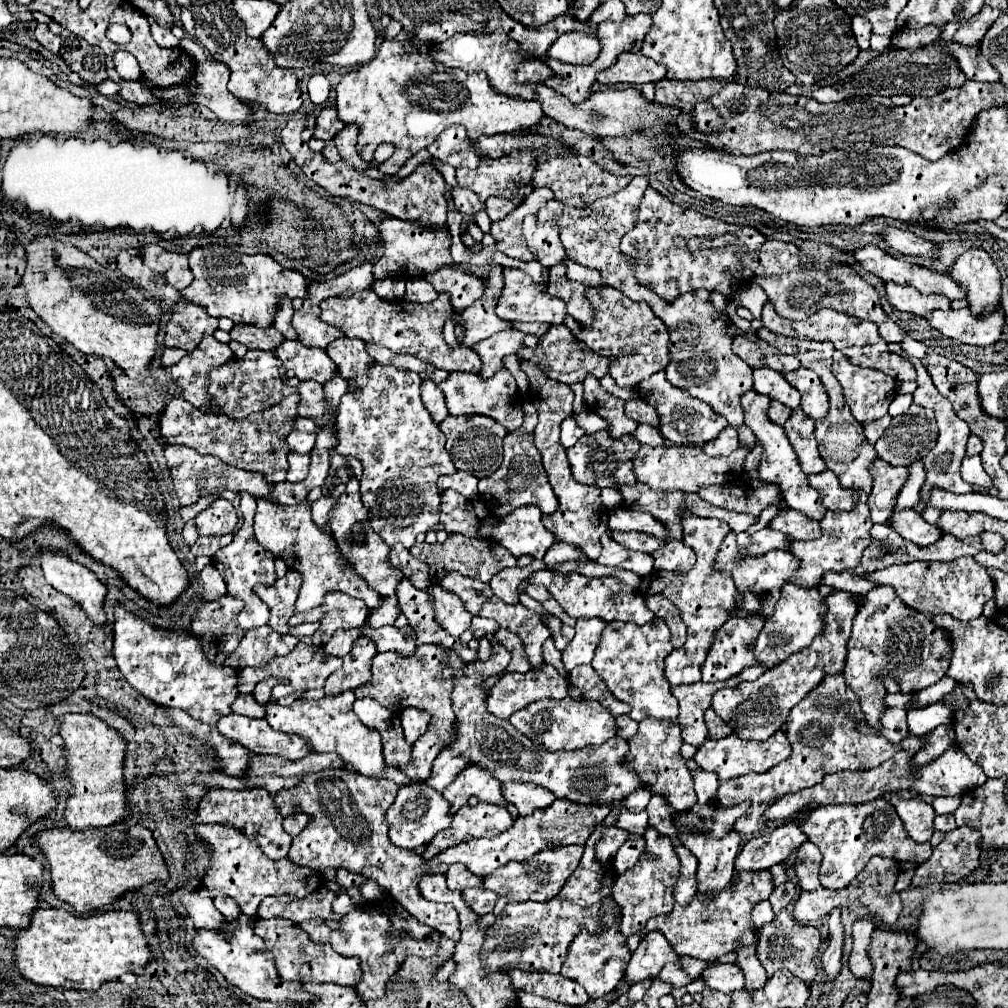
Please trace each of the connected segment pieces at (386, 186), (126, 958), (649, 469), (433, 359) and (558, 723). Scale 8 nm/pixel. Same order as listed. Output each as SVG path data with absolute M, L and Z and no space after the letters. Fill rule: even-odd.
M290 119L288 125L282 129L282 143L288 149L288 153L294 157L296 165L304 171L304 175L310 177L320 187L324 187L330 195L360 201L364 205L370 205L374 209L380 209L380 211L396 217L396 219L404 219L404 221L418 219L426 227L438 227L438 225L446 223L446 211L448 211L446 199L444 199L446 181L440 175L440 171L434 169L432 165L418 165L418 169L414 173L410 173L408 177L404 177L400 181L374 181L366 173L352 169L344 161L340 161L336 165L328 163L318 151L312 151L306 147L306 143L302 141L302 135L300 135L302 131L304 131L304 121Z
M34 909L30 925L18 929L14 939L16 969L32 983L64 987L64 989L98 989L104 981L116 981L124 973L140 973L150 961L148 943L140 929L140 921L132 911L104 911L90 917L78 917L64 909Z
M642 445L634 457L634 473L636 473L636 481L646 483L652 491L694 493L696 487L708 487L708 485L718 485L724 481L728 481L728 483L736 481L742 475L742 465L744 465L746 455L748 455L746 445L740 445L728 457L708 457L702 451L702 447L698 447L698 445L682 445L682 447Z
M374 291L356 293L352 297L330 297L320 303L320 319L338 327L346 337L358 337L364 343L374 343L378 347L388 347L394 353L410 353L438 369L446 371L472 371L478 373L482 361L478 353L470 347L450 349L444 343L443 327L446 320L453 318L454 309L448 293L440 293L430 303L410 303L404 299L386 301Z
M540 699L524 709L516 711L510 717L510 723L528 739L544 745L546 751L564 751L564 749L582 749L586 745L598 745L616 735L614 717L598 701L592 699Z

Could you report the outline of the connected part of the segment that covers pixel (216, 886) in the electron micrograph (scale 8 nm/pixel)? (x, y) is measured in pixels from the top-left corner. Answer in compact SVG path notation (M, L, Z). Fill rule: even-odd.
M218 823L196 825L194 833L200 843L206 845L210 861L206 875L202 877L202 889L206 891L204 895L228 895L240 905L246 915L254 915L260 901L268 895L292 895L296 899L304 899L322 885L322 875L316 875L316 871L296 867L294 863L288 863L288 859L266 859L266 855L256 847L256 843L248 841L246 835L240 835L240 831L236 831L234 827L224 827Z

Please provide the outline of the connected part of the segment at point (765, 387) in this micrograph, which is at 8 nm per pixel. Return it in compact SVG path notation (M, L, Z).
M768 367L754 369L754 391L776 399L790 409L796 409L800 403L800 393L784 379L784 375Z

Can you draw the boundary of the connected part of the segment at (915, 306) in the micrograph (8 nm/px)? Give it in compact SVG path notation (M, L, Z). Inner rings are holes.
M886 283L886 299L898 311L910 311L916 315L926 315L934 309L948 309L950 301L944 295L920 295L914 287Z

